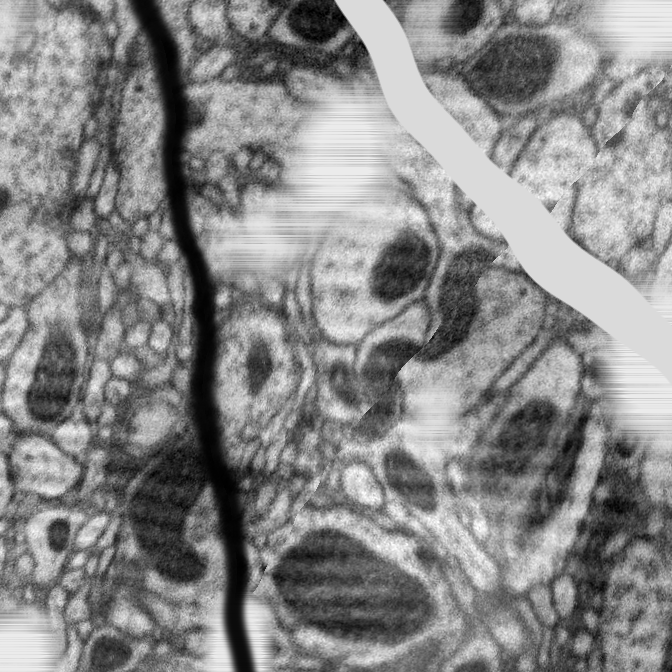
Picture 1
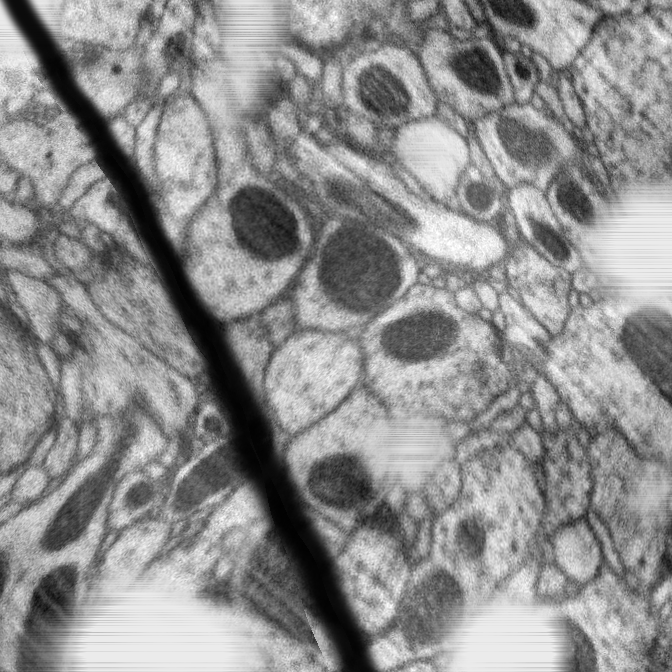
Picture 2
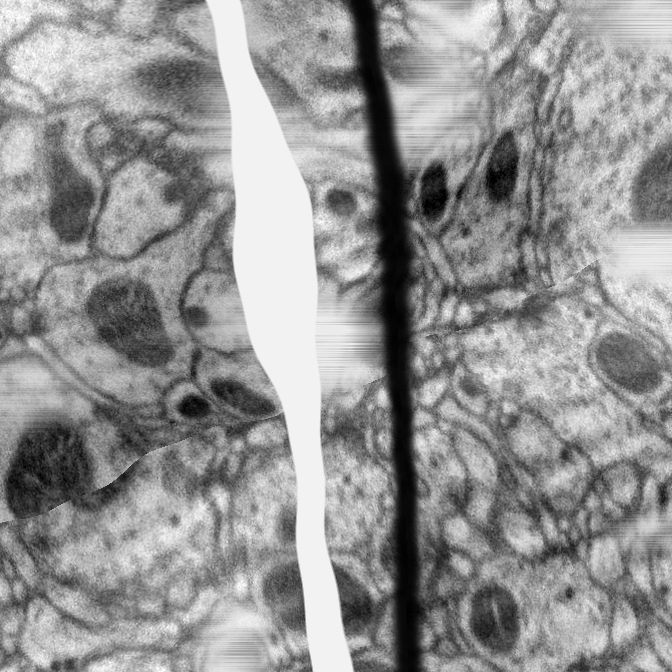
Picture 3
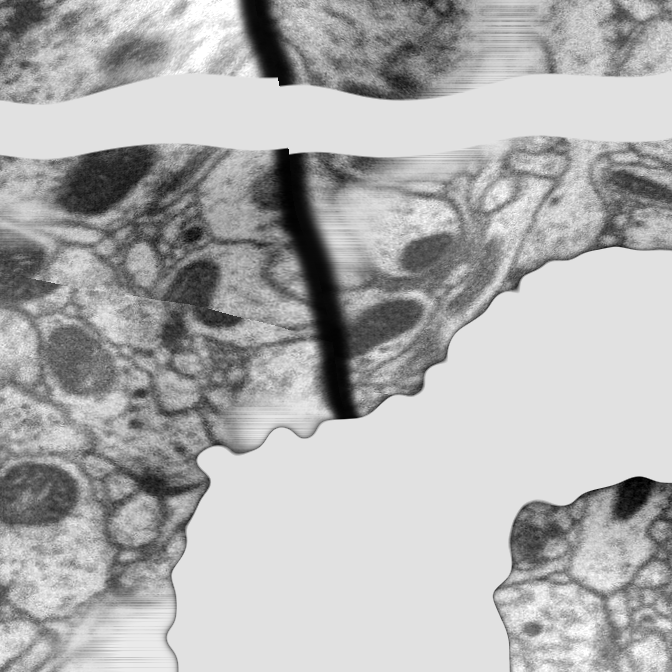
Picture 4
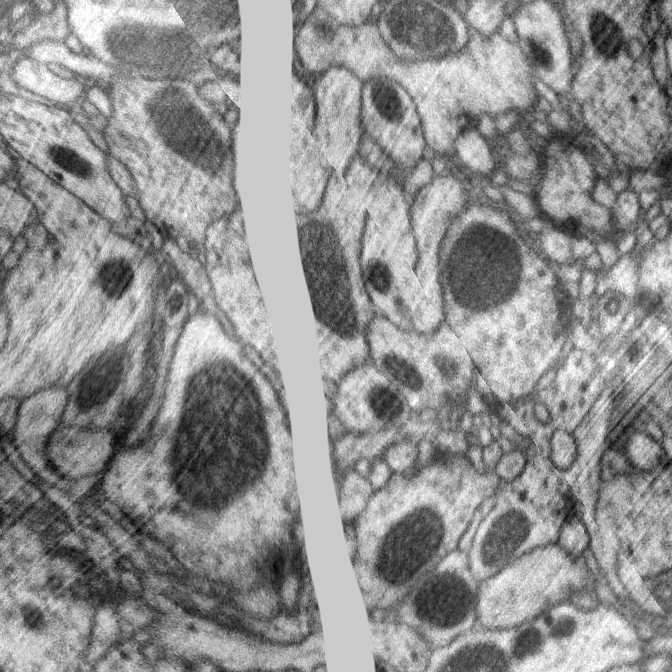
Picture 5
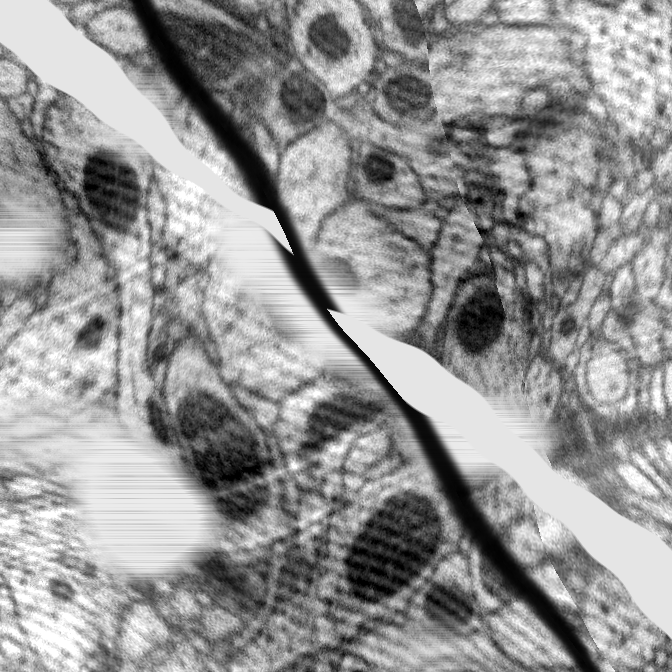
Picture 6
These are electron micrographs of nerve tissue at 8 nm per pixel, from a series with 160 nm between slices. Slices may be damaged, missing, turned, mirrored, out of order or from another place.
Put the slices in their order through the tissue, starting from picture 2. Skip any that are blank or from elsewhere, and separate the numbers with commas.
2, 4, 3, 5, 6, 1

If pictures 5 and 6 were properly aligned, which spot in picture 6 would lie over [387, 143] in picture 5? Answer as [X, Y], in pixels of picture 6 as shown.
[377, 207]

